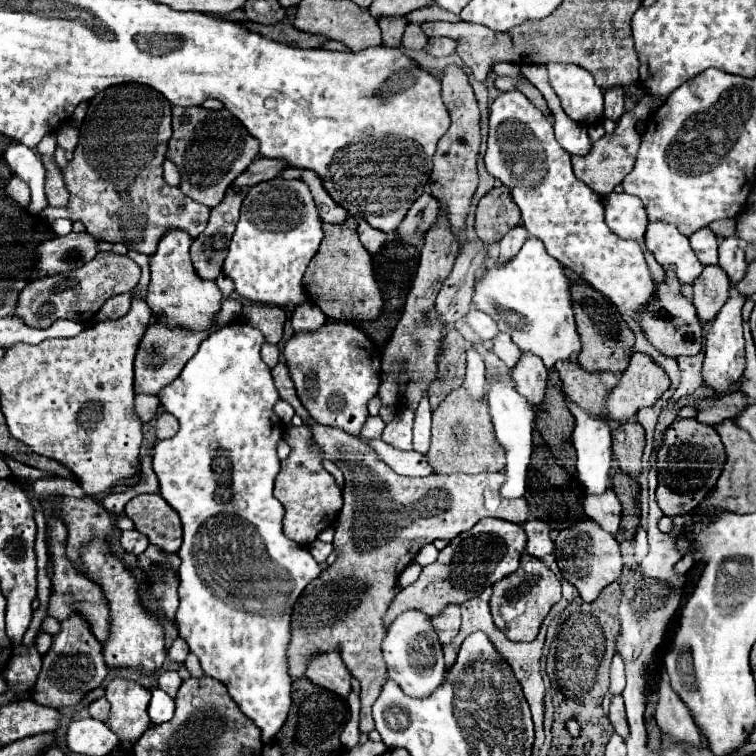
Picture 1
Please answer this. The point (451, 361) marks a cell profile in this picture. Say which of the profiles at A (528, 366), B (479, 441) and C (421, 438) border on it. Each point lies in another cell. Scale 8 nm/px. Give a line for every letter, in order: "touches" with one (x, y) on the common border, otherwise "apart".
A: apart
B: touches (446, 396)
C: touches (429, 403)

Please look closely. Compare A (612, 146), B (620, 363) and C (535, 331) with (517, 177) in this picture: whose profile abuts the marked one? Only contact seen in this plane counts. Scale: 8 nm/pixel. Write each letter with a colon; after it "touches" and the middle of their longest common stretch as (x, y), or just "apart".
A: touches (582, 181)
B: touches (600, 292)
C: touches (546, 250)

